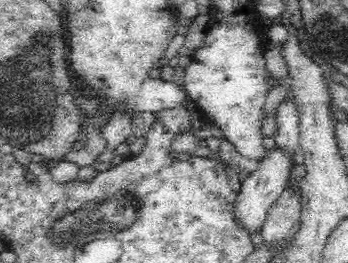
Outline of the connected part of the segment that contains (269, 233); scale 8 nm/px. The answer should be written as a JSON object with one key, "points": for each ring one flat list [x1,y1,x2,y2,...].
{"points":[[286,187,280,197,266,214,266,221,261,229,261,235,266,244,285,246,288,239,295,234,292,229,300,223,301,205,298,190,292,192]]}

